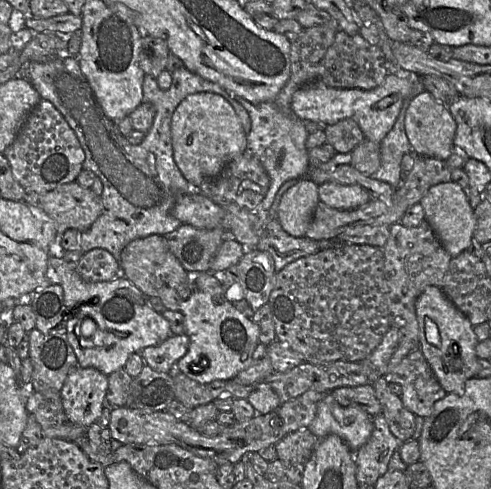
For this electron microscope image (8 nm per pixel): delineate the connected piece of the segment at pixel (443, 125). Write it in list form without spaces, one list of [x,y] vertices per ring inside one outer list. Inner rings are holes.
[[[427,91],[415,95],[404,104],[404,127],[411,152],[415,155],[446,160],[457,152],[454,145],[456,121],[447,105],[436,100]]]

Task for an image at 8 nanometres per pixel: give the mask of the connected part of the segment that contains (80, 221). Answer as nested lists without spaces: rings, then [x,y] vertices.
[[[76,182],[47,193],[27,193],[25,203],[45,212],[54,221],[58,234],[68,229],[87,230],[103,210],[100,196]]]

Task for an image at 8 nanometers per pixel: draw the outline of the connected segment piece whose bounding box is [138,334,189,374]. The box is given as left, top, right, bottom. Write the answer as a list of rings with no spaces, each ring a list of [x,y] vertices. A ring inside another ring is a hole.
[[[173,335],[156,346],[144,348],[138,354],[145,365],[158,372],[168,374],[178,360],[187,353],[188,347],[187,335]]]

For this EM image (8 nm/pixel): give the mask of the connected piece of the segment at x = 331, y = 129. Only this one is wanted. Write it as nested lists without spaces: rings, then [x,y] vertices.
[[[343,119],[323,128],[326,143],[331,145],[336,153],[350,153],[364,139],[364,134],[358,124],[352,119]]]

